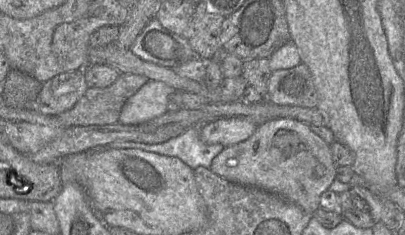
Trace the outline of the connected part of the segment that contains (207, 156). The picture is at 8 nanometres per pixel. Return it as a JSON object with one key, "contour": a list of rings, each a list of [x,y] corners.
{"contour":[[[194,127],[183,134],[159,144],[145,144],[132,141],[114,141],[109,148],[141,149],[156,154],[177,157],[192,169],[209,168],[213,159],[224,149],[221,144],[206,144],[201,140],[200,128]]]}

